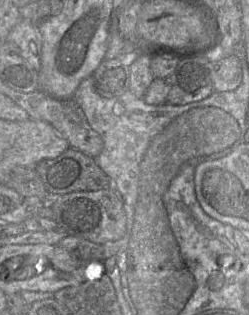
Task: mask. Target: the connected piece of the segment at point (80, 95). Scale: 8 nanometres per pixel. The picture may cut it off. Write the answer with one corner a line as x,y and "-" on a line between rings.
87,76
81,81
73,95
73,99
83,111
90,127
96,131
103,140
103,149
94,159
96,164
109,177
115,190
119,193
122,199
124,212
126,215
126,233
122,239
124,239
127,235
129,239
134,223
135,203
138,197
140,162
145,155
150,141
178,114
194,105
198,106
203,102
194,104
188,103
185,105
171,105
168,103
161,105
149,105
145,103
143,98
137,98
129,89
116,97
104,98
95,92
94,80
92,76
90,78

